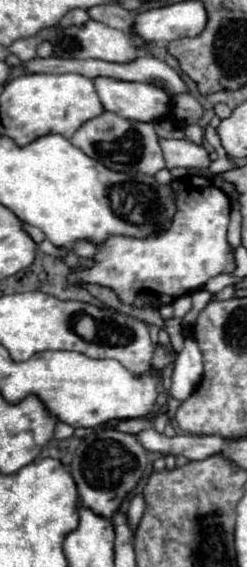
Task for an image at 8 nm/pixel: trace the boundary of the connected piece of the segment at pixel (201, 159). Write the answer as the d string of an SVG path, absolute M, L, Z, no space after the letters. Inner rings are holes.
M158 139L162 145L162 153L164 153L164 161L166 167L184 167L184 169L192 169L192 167L208 167L210 159L208 159L208 151L188 139Z

